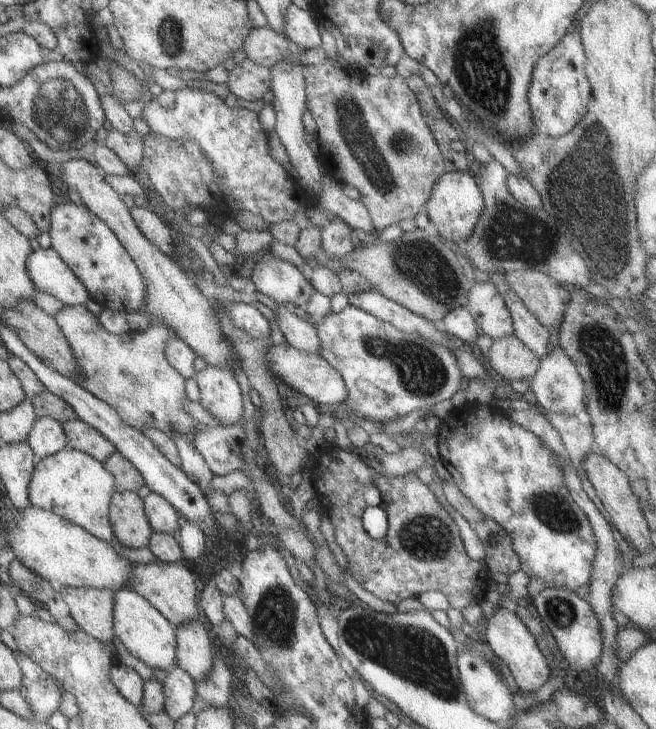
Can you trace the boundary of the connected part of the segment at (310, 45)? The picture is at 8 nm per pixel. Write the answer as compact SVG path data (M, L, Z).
M291 4L286 10L284 20L286 20L284 35L288 36L294 44L298 44L304 50L321 48L319 26L308 11Z

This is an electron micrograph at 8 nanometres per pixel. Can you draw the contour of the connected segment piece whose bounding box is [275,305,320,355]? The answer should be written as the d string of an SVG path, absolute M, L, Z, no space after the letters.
M280 305L276 314L276 324L285 335L287 343L300 352L317 354L320 350L320 338L312 322L306 322L290 312L284 305Z

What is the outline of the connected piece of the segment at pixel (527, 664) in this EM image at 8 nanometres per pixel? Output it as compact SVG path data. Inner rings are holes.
M499 607L488 618L486 640L492 652L510 669L521 694L536 692L549 680L551 668L538 647L535 636L528 631L528 628L515 613L507 608Z

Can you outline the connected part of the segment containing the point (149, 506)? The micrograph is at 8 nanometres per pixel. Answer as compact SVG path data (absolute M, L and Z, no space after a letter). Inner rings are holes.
M151 493L143 499L148 523L154 532L168 532L177 535L183 520L178 510L157 493Z

